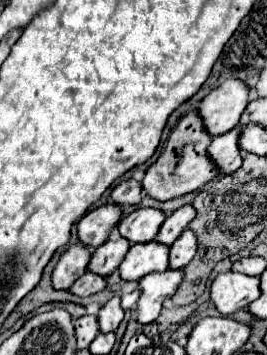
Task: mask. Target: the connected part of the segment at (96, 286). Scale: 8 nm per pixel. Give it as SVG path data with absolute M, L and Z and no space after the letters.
M85 273L85 275L81 275L81 279L79 281L75 281L73 285L71 285L71 293L73 295L77 295L77 297L89 297L89 295L93 295L93 293L99 293L99 291L103 291L105 289L105 279L101 279L99 275L95 275L95 273Z

